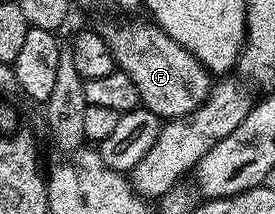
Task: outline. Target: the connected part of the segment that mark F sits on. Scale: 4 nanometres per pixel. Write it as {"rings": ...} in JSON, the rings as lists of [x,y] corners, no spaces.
{"rings":[[[145,19],[137,25],[103,26],[102,32],[116,60],[117,70],[134,79],[141,106],[154,116],[171,119],[190,115],[211,93],[214,81],[204,64],[151,20]]]}

